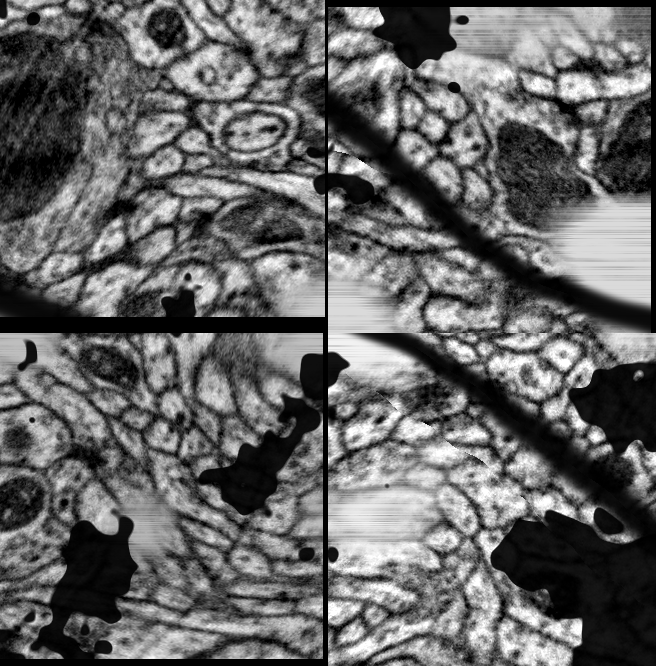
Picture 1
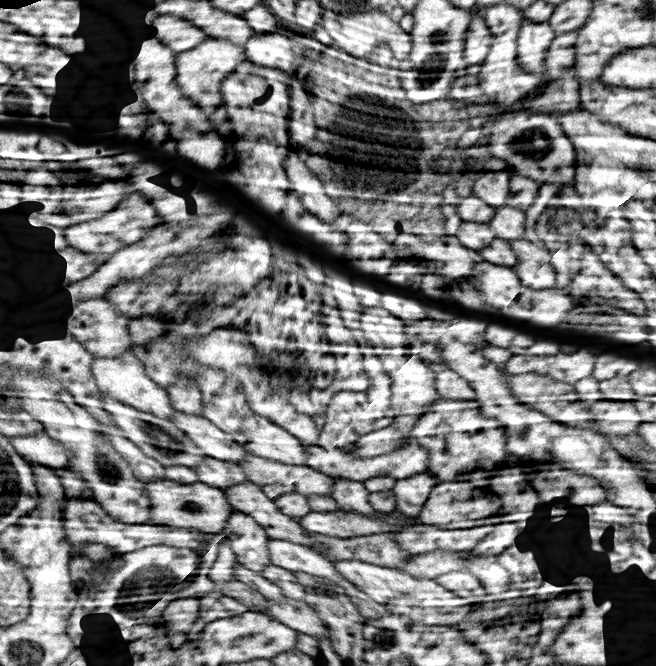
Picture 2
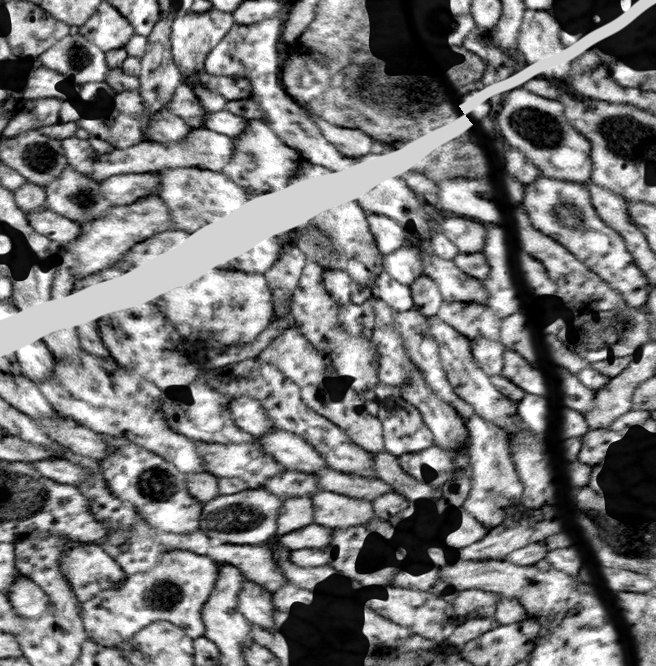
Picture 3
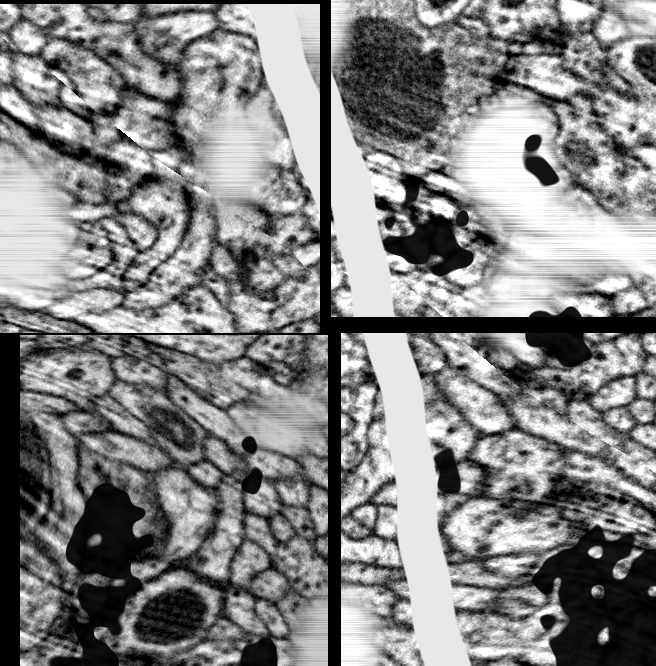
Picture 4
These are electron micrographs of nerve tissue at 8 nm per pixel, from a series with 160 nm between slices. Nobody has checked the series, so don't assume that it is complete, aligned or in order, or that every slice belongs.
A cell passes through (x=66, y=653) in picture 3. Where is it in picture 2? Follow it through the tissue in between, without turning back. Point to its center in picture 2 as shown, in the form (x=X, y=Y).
(x=34, y=650)

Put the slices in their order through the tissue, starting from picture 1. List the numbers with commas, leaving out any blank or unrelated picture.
1, 4, 2, 3

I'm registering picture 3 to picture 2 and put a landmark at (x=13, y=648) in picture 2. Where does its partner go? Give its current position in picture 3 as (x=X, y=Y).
(x=16, y=627)

